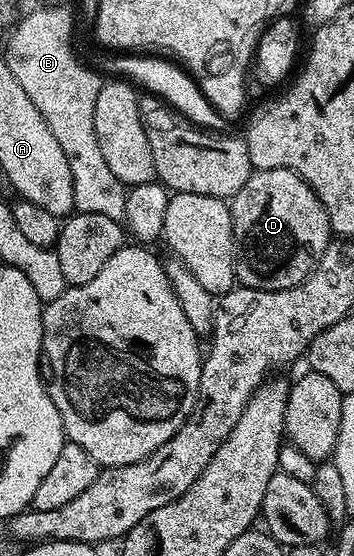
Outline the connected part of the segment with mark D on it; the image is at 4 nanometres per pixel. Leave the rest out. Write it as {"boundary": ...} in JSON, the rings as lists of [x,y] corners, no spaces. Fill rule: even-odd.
{"boundary":[[[278,168],[277,170],[252,171],[251,176],[245,182],[245,186],[241,186],[241,190],[237,190],[237,194],[230,197],[229,207],[231,209],[233,238],[235,239],[235,279],[244,288],[256,288],[262,292],[268,292],[269,290],[289,290],[289,286],[297,286],[314,270],[315,263],[323,257],[323,252],[326,250],[328,244],[332,243],[333,233],[325,206],[317,198],[315,191],[293,170]]]}

